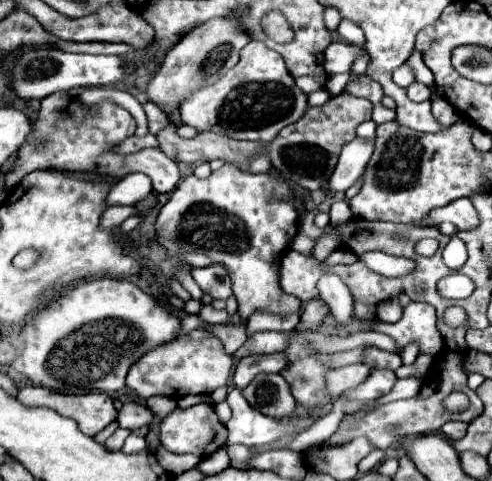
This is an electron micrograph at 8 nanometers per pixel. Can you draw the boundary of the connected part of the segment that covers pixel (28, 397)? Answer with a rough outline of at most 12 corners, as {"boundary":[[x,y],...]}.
{"boundary":[[22,387],[24,405],[50,407],[72,417],[94,437],[116,419],[106,393],[60,395]]}

